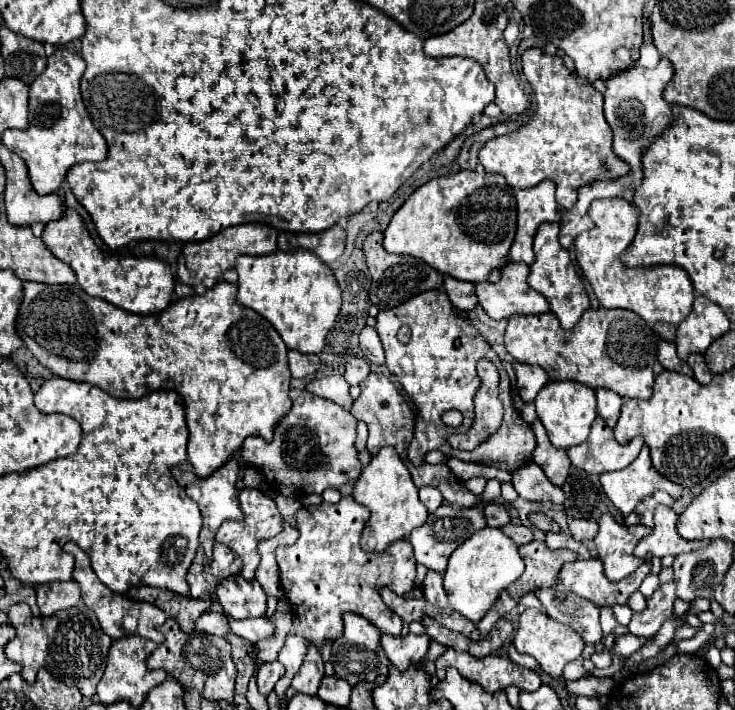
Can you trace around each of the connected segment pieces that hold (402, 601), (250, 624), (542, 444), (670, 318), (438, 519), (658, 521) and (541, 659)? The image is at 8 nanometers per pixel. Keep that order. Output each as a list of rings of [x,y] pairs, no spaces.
[[[382,588],[380,594],[382,594],[386,606],[388,606],[390,610],[394,610],[394,612],[402,618],[402,622],[404,622],[402,634],[408,634],[408,624],[410,624],[412,620],[420,620],[420,600],[406,600],[406,598],[394,594],[394,592],[388,590],[388,588],[386,588],[386,590]]]
[[[260,616],[260,618],[250,618],[250,620],[230,620],[230,626],[234,630],[234,634],[246,638],[248,642],[256,644],[258,640],[264,640],[264,638],[270,638],[274,636],[276,632],[276,626],[274,622],[268,618],[268,616]]]
[[[536,420],[532,424],[534,428],[534,434],[536,434],[536,440],[538,440],[538,450],[534,452],[534,462],[538,466],[542,466],[544,474],[548,476],[548,480],[556,486],[562,486],[566,476],[568,476],[568,468],[570,468],[570,458],[566,456],[566,450],[560,450],[560,448],[554,448],[548,440],[548,434],[546,434],[546,428],[542,426],[540,420]]]
[[[604,198],[592,202],[588,216],[592,218],[594,226],[582,232],[574,246],[580,270],[590,282],[600,304],[604,308],[632,310],[646,322],[680,324],[692,312],[692,302],[696,298],[692,280],[686,270],[676,265],[628,268],[622,262],[622,250],[626,250],[636,236],[640,218],[638,208],[624,198]]]
[[[438,506],[434,512],[428,514],[428,520],[410,534],[408,542],[412,544],[414,548],[414,558],[418,564],[426,566],[428,570],[434,570],[434,572],[444,572],[446,570],[446,564],[448,564],[448,558],[450,554],[462,544],[466,542],[474,532],[478,532],[480,528],[486,526],[484,518],[482,518],[482,506],[476,506],[476,508],[458,508],[458,506]]]
[[[660,504],[654,512],[654,530],[652,534],[644,536],[634,554],[638,558],[644,558],[644,560],[650,560],[654,556],[662,558],[666,554],[672,554],[672,556],[678,556],[682,552],[690,552],[690,550],[698,550],[698,548],[704,548],[708,544],[708,540],[684,540],[676,534],[676,520],[678,520],[678,514]]]
[[[526,608],[518,620],[518,630],[514,634],[514,646],[518,652],[522,654],[530,654],[538,660],[538,664],[542,666],[542,670],[554,678],[562,676],[562,668],[566,662],[576,660],[582,656],[584,650],[584,640],[578,632],[574,632],[570,626],[554,622],[552,618],[548,618],[544,612],[536,610],[536,608]]]

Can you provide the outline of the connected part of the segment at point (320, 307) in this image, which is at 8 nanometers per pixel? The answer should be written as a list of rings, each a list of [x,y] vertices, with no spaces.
[[[310,250],[282,252],[266,256],[238,256],[238,302],[262,314],[282,336],[288,348],[302,354],[320,354],[324,340],[340,312],[342,296],[332,268]]]

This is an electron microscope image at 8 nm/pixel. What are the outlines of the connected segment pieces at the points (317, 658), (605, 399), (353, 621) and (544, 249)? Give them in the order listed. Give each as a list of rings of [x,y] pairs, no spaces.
[[[310,644],[308,654],[304,658],[304,664],[302,664],[300,672],[294,676],[292,686],[296,688],[296,692],[316,694],[322,678],[324,678],[324,660],[322,660],[318,648]]]
[[[598,388],[596,390],[597,413],[610,428],[616,426],[618,416],[620,416],[620,406],[622,406],[622,398],[606,388]]]
[[[346,612],[344,614],[344,636],[334,640],[334,644],[332,644],[330,662],[334,666],[336,676],[348,680],[352,686],[356,682],[374,682],[378,676],[386,676],[390,660],[386,658],[386,654],[380,646],[380,636],[382,636],[382,630],[374,628],[374,624],[368,622],[364,616]]]
[[[542,224],[534,236],[534,254],[536,260],[530,266],[530,276],[528,276],[528,284],[540,292],[542,296],[546,296],[546,300],[550,302],[550,310],[558,316],[562,328],[572,328],[580,316],[586,312],[586,308],[590,308],[590,300],[584,288],[584,282],[580,280],[570,254],[566,248],[560,246],[558,242],[558,234],[560,234],[560,224]]]

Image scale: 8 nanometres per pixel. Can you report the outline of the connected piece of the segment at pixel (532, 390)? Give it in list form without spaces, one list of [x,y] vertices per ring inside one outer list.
[[[512,362],[512,368],[516,372],[516,382],[518,382],[518,392],[524,402],[532,402],[536,394],[540,392],[542,386],[550,380],[546,370],[532,366],[532,364],[522,364],[522,362]]]

